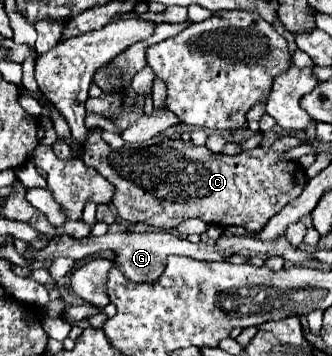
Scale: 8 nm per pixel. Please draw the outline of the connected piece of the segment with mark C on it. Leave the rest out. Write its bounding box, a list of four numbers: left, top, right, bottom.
[84,130,306,232]

